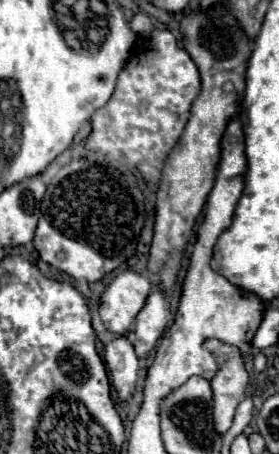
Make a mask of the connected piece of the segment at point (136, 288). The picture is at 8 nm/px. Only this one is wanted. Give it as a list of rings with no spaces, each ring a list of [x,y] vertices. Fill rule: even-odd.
[[[132,269],[118,273],[100,297],[98,311],[104,327],[116,335],[126,333],[138,311],[144,307],[150,291],[152,283],[146,275]]]

